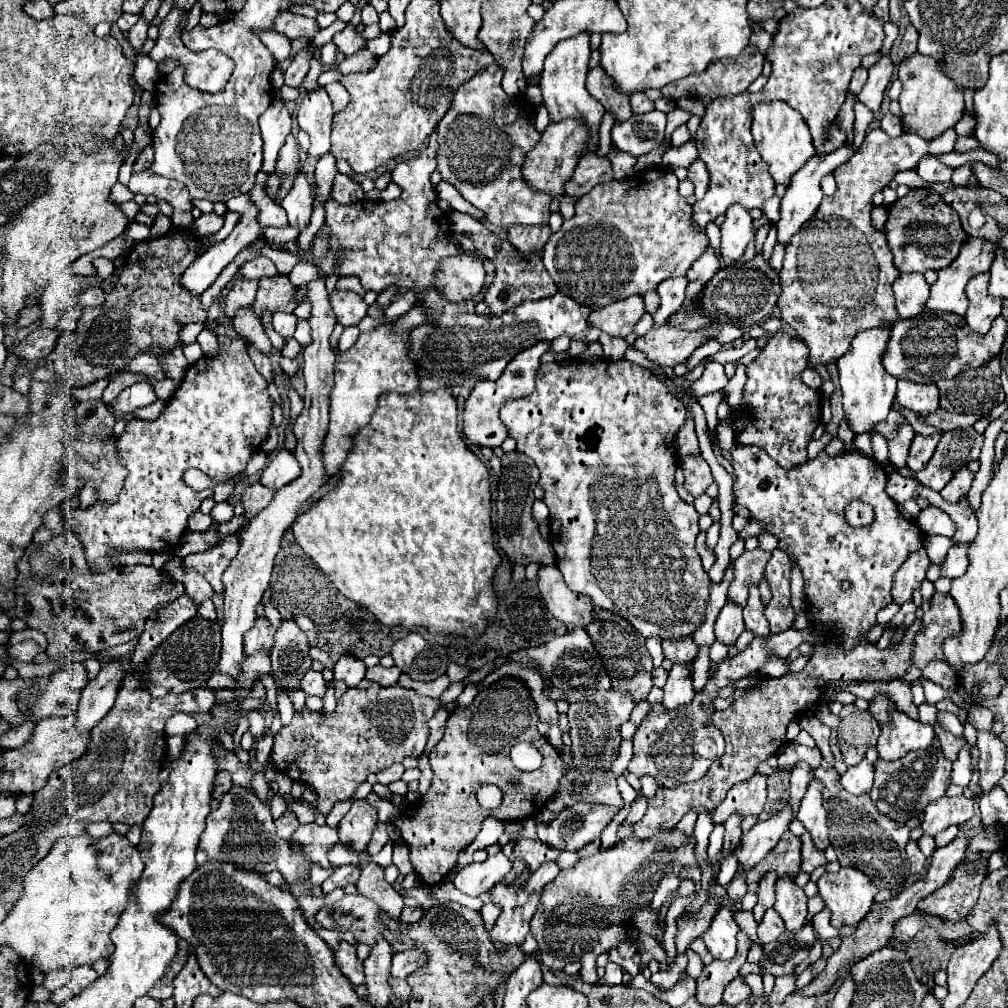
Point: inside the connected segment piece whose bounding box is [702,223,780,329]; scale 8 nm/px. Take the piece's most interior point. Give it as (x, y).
(747, 296)

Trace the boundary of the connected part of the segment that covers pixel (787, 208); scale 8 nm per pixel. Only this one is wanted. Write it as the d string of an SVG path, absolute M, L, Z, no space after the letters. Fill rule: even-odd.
M842 145L840 149L836 149L834 153L830 153L830 155L826 155L826 157L812 157L794 177L792 177L792 183L788 185L788 191L786 191L786 195L782 197L782 203L780 203L780 221L776 223L776 231L778 231L778 243L780 245L788 245L790 243L790 239L802 229L802 225L806 223L806 221L810 221L812 217L814 217L814 213L818 211L818 205L820 205L820 201L822 201L822 189L820 189L820 181L822 181L822 177L824 175L828 175L828 173L832 173L834 169L838 169L840 165L844 165L850 157L852 157L852 147L846 147L846 145Z

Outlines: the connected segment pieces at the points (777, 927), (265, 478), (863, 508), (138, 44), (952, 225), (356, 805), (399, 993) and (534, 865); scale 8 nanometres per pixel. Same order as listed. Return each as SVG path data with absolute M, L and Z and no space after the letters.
M770 909L770 913L766 913L758 925L758 939L762 945L766 945L766 943L778 939L778 935L782 935L782 931L786 931L786 929L784 929L780 915L774 913L774 909Z
M282 449L262 471L260 483L264 487L272 487L272 489L280 489L288 483L292 483L296 477L300 475L300 465L296 461L296 457L292 453L288 453L286 449Z
M854 501L854 503L848 503L846 505L846 521L852 525L852 527L864 527L864 525L870 525L874 521L874 511L868 503L862 503L862 501Z
M140 17L140 21L128 31L128 41L136 53L142 53L142 45L146 41L146 31L148 31L148 23L144 21L144 17Z
M938 205L940 213L934 215L932 223L924 223L922 217L916 217L914 223L910 223L908 227L896 227L894 225L894 215L890 213L890 219L888 219L888 245L894 253L894 265L898 267L900 273L926 273L928 269L934 269L934 271L940 271L944 267L948 267L958 251L960 251L960 245L966 237L966 233L962 231L962 225L960 225L960 217L954 209L946 207L946 205Z
M354 799L352 809L344 815L344 819L338 825L338 833L342 841L352 843L352 851L358 855L360 851L366 851L366 843L372 837L372 831L376 829L378 813L366 799Z
M390 977L390 985L392 985L392 993L400 999L400 1001L408 1001L412 991L410 991L410 985L406 983L406 979L392 979Z
M518 839L516 847L514 847L514 855L516 857L522 857L530 871L536 871L542 863L550 863L550 861L556 861L560 851L552 849L552 847L546 847L542 841L530 841L530 839Z

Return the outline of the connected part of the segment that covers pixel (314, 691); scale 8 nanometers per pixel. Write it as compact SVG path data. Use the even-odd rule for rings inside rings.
M306 671L306 675L302 677L300 681L300 687L304 693L308 695L318 695L318 697L324 697L324 691L326 691L326 681L322 677L320 671Z

